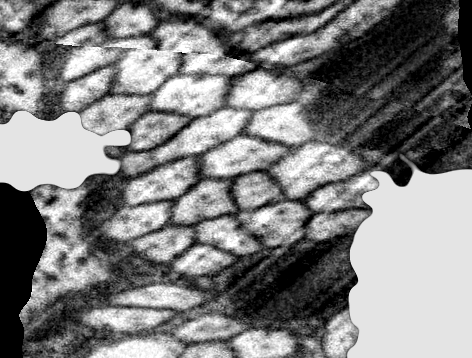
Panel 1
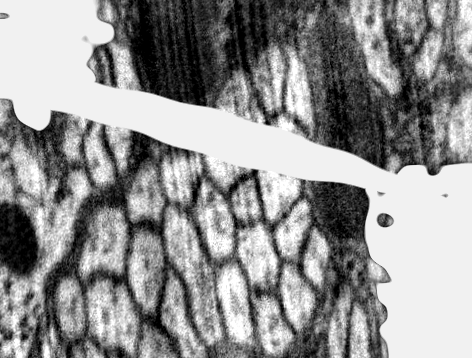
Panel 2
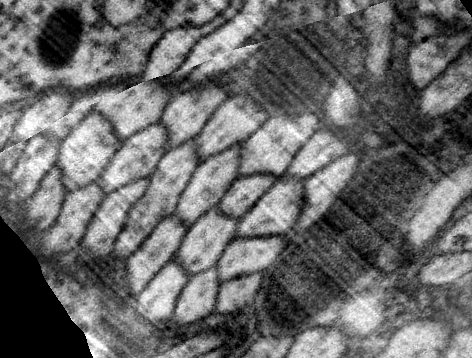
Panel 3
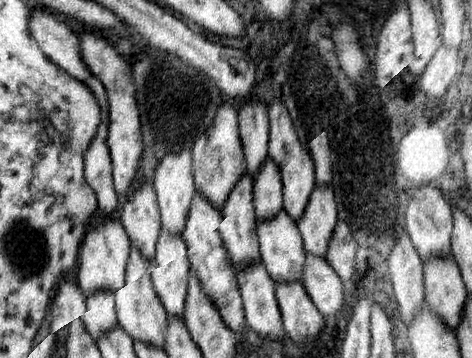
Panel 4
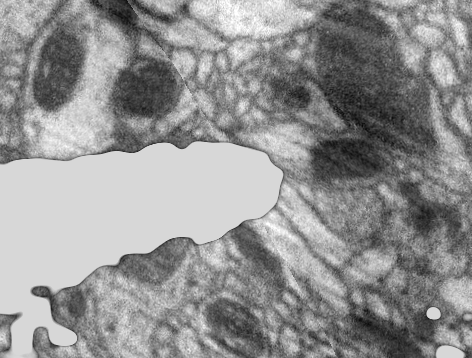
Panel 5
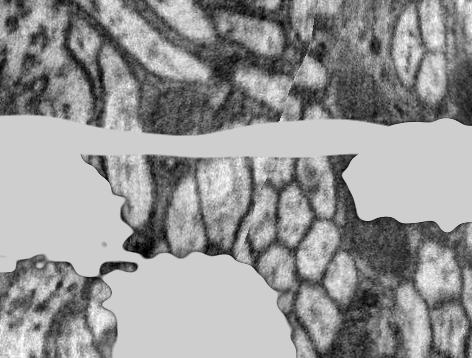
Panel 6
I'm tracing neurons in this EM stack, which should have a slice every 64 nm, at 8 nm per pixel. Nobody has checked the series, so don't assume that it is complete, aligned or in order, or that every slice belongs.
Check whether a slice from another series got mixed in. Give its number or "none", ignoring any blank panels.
5

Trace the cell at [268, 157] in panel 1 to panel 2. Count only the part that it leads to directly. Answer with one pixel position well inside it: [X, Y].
[211, 212]

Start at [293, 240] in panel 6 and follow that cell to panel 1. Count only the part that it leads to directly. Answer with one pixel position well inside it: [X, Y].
[277, 225]

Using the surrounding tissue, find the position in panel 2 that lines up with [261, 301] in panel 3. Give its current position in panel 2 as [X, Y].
[341, 247]

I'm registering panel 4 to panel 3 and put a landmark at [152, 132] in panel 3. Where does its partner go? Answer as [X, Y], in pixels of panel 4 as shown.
[130, 247]

